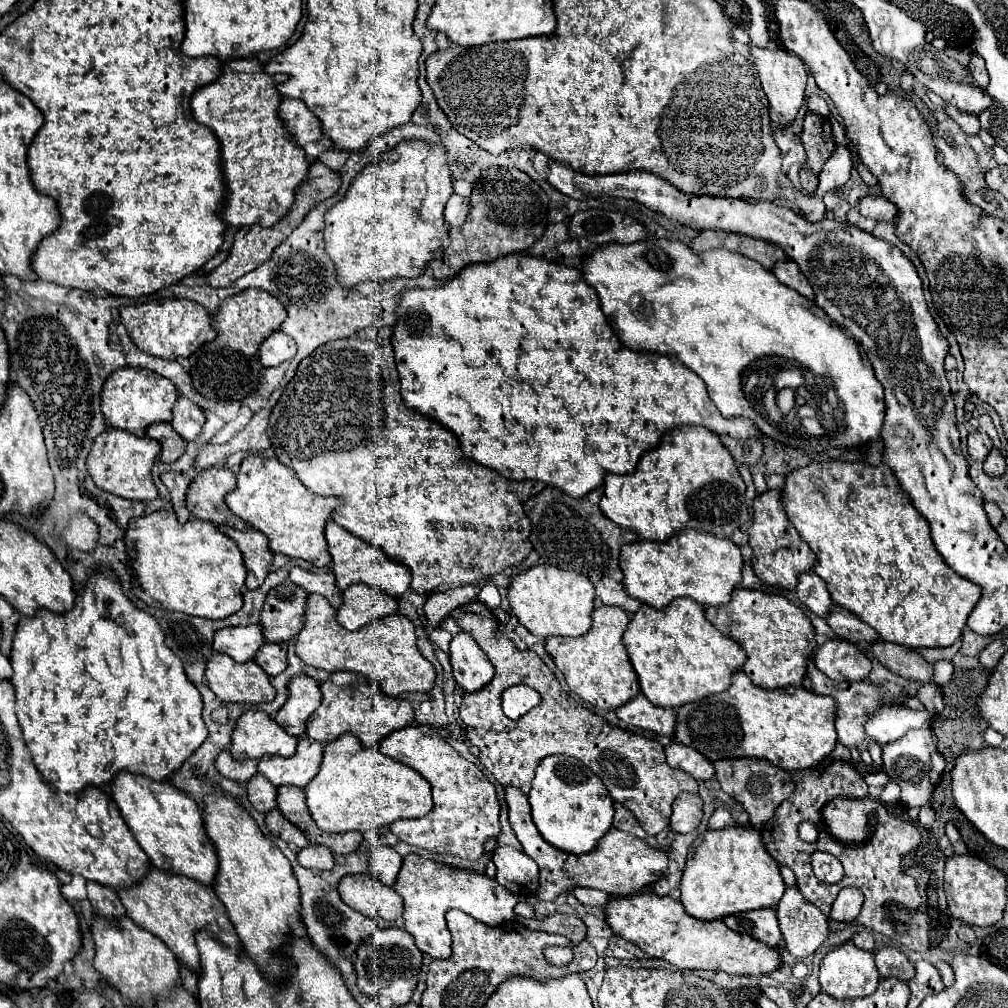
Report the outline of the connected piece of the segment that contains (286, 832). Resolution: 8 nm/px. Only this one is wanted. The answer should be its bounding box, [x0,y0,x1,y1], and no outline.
[265,808,309,848]

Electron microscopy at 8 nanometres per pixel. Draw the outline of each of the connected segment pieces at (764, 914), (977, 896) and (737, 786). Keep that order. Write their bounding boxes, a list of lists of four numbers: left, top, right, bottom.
[[725,908,783,946],[943,854,1007,926],[713,758,793,828]]

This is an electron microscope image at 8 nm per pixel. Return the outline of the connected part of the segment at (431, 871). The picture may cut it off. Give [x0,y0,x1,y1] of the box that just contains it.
[393,854,519,958]

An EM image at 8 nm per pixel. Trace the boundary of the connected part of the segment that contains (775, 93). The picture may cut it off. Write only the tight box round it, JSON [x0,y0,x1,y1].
[749,44,807,130]

